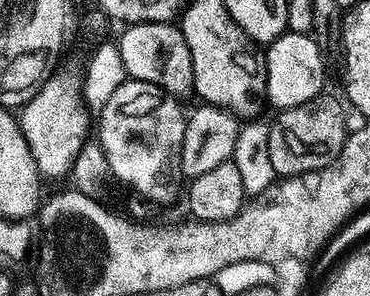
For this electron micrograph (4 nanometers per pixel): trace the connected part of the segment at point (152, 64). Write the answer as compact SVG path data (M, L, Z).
M135 22L123 30L126 31L116 38L116 45L131 79L151 82L175 96L189 95L193 91L192 56L181 29L174 22Z

